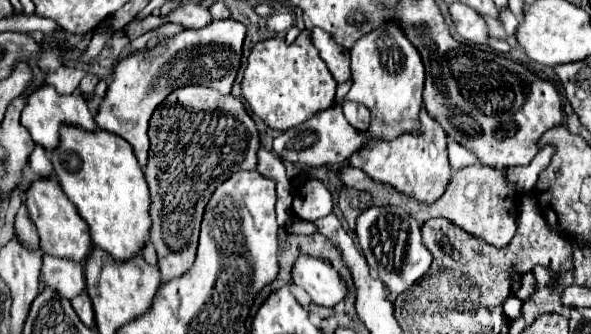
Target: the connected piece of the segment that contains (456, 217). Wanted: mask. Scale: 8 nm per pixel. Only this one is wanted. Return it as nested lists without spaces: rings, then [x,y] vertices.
[[[468,165],[458,171],[452,171],[450,183],[448,183],[444,195],[440,199],[436,199],[432,205],[420,203],[418,199],[396,193],[392,189],[386,189],[386,193],[384,193],[384,183],[372,181],[362,169],[354,169],[354,167],[342,169],[342,181],[344,181],[344,185],[354,187],[358,191],[368,191],[376,206],[382,206],[384,203],[386,205],[400,203],[402,209],[406,209],[418,223],[424,223],[431,218],[444,217],[494,247],[506,247],[506,243],[510,243],[512,237],[516,235],[516,189],[512,185],[508,185],[504,171],[498,171],[492,167]]]

